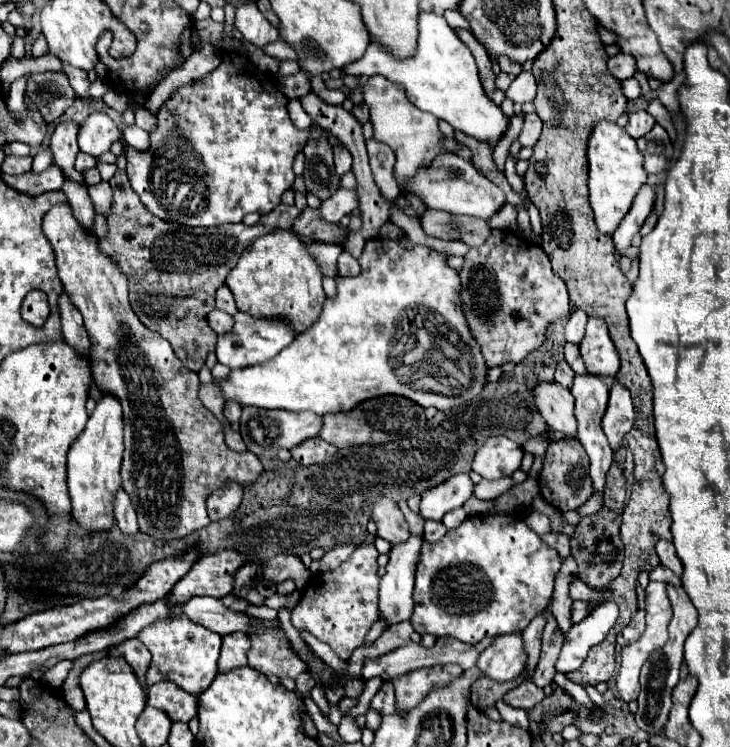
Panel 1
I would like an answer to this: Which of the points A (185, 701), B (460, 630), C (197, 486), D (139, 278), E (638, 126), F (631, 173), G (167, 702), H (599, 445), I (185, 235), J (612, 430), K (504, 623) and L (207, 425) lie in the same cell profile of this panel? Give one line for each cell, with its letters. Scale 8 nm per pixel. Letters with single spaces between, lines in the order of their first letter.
A G
B K
C L
D I
E
F
H
J

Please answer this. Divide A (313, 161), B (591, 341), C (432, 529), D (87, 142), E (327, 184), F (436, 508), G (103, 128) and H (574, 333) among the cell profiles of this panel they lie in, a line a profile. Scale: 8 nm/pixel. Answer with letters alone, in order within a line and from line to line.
A E
B
C
D G
F
H

